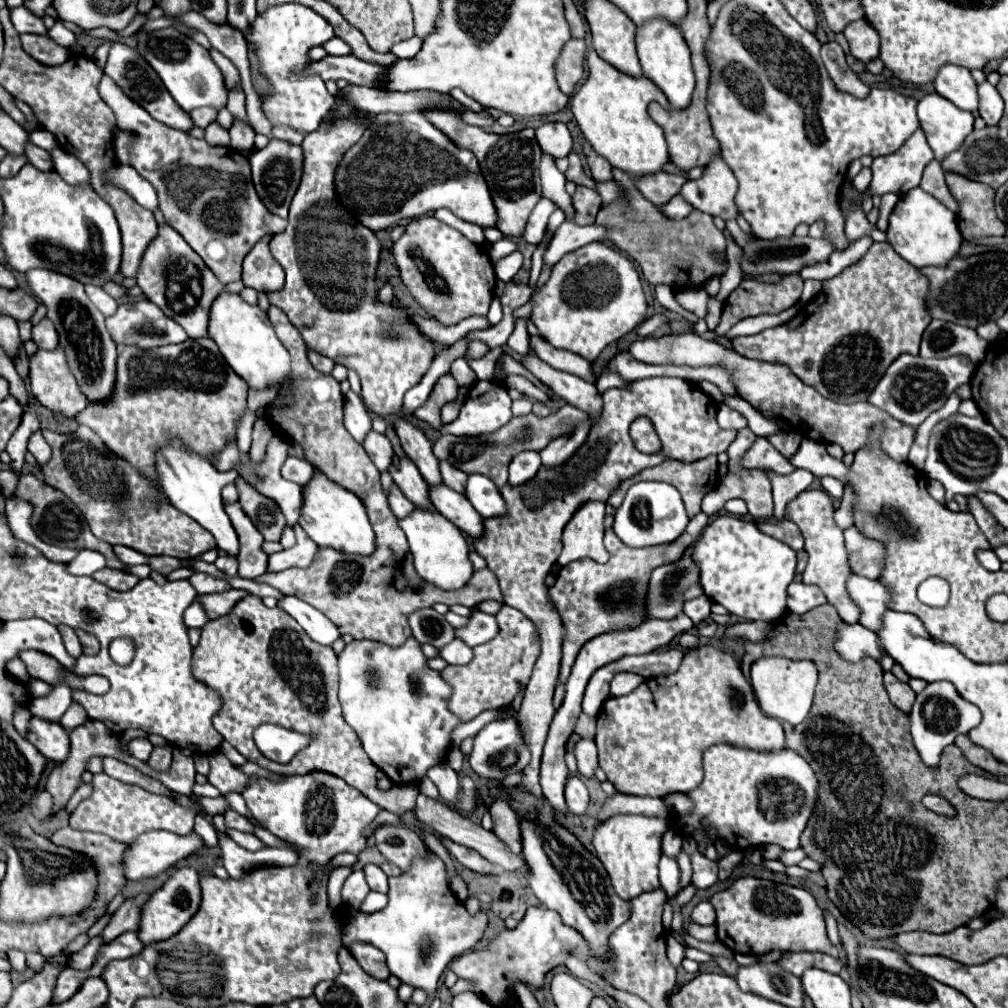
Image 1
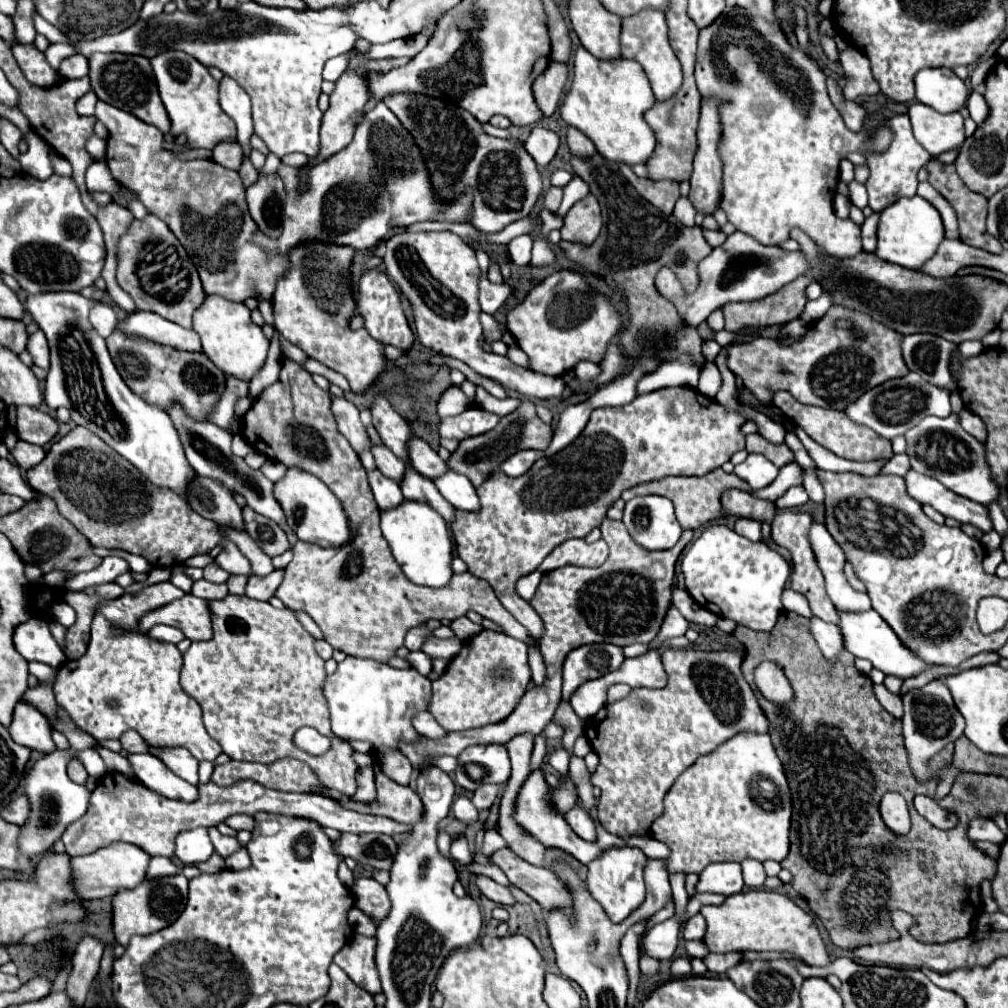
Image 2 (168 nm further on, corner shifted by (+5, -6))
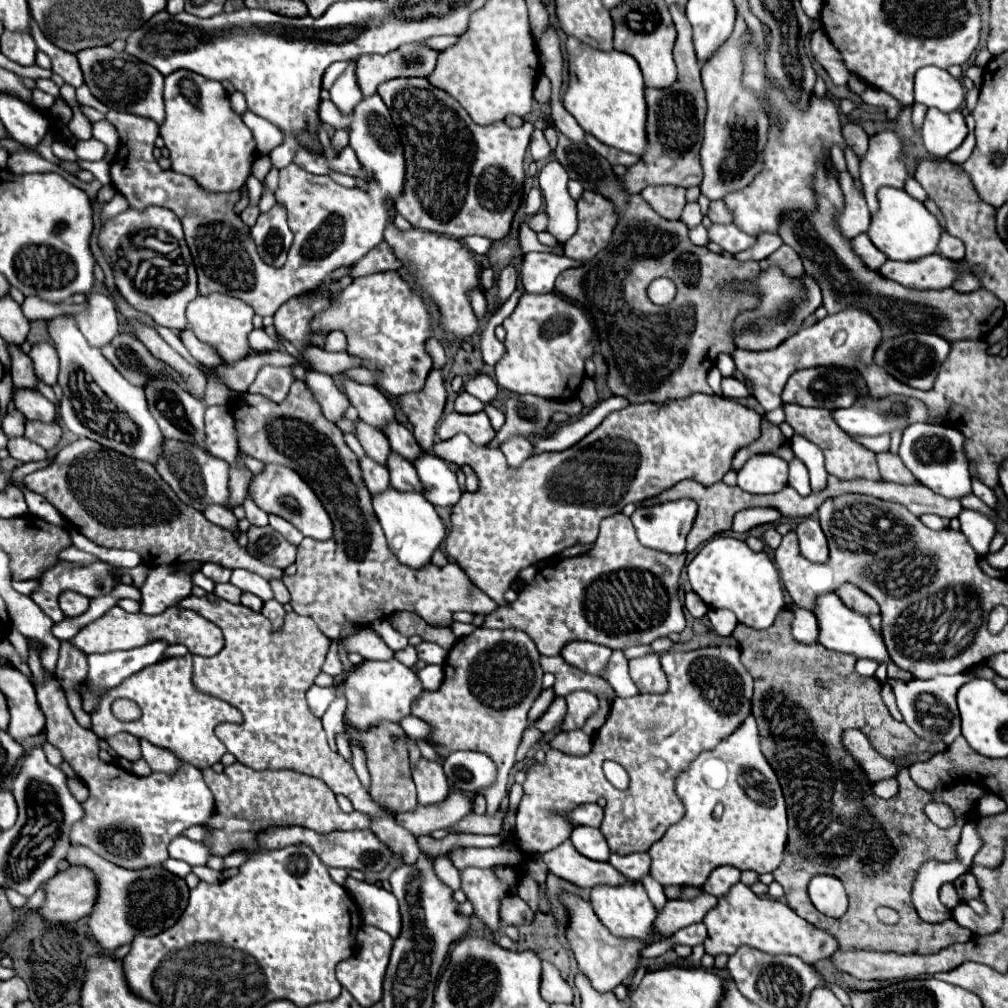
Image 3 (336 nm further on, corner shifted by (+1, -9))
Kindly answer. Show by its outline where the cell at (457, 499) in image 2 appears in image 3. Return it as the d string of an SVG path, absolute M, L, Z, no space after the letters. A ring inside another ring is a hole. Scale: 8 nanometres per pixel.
M423 452L413 460L417 476L423 484L423 496L433 506L455 506L461 498L455 472L439 460L439 456Z

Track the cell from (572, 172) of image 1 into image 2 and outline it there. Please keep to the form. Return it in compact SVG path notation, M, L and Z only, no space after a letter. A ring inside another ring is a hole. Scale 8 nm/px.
M551 187L547 193L545 193L545 201L543 205L549 209L549 211L555 211L561 203L561 197L563 197L563 187Z

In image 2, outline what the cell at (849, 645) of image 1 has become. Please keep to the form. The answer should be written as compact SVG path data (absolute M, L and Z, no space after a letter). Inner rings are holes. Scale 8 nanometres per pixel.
M811 617L811 633L813 633L821 653L829 661L835 661L839 657L839 653L845 649L843 633L841 633L841 629L837 625L825 623L819 617Z

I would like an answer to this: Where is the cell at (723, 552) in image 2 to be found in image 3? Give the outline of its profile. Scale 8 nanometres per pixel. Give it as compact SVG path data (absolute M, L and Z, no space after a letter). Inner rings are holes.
M715 536L687 566L689 584L709 608L731 610L741 624L751 628L769 628L777 612L785 608L781 580L775 564L765 552L751 552L751 548L733 536Z

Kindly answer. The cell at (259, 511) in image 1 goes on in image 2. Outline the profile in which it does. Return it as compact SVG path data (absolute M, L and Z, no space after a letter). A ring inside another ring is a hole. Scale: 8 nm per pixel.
M243 507L243 519L245 519L245 529L247 529L249 537L253 541L257 541L257 545L269 557L281 555L291 547L285 531L275 521L271 521L269 517L255 513L251 507Z

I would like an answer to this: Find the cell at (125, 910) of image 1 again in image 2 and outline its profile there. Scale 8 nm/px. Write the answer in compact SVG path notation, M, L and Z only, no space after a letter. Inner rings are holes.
M91 935L91 937L83 937L75 949L73 973L67 981L67 993L71 993L73 1001L79 1001L79 1007L83 1007L87 1001L87 993L99 971L103 947L105 947L103 941Z

